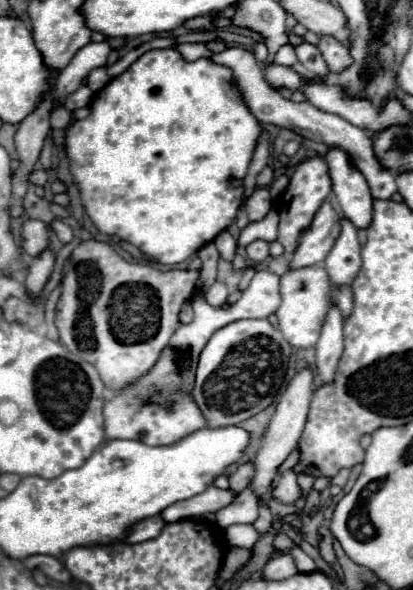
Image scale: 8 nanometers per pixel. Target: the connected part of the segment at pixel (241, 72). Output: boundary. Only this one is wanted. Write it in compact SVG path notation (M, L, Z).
M229 47L229 49L221 51L221 53L215 53L215 57L211 57L211 59L215 63L219 63L219 65L229 67L233 71L233 75L235 75L235 79L239 83L239 89L241 89L241 93L245 97L245 103L249 105L251 113L261 123L273 123L273 125L291 129L291 131L295 131L297 135L301 135L305 139L325 143L329 149L343 149L349 155L349 159L353 161L353 165L367 179L371 195L375 199L391 199L391 195L397 191L395 173L383 173L383 169L379 169L379 165L375 165L375 157L371 157L371 137L367 135L365 129L361 129L357 125L351 125L347 119L343 119L343 117L339 117L335 113L321 111L315 105L311 105L309 101L295 103L291 99L283 99L279 95L279 91L269 87L269 83L265 81L263 65L257 63L257 59L253 57L251 51L245 51L245 49L239 49L239 47Z

